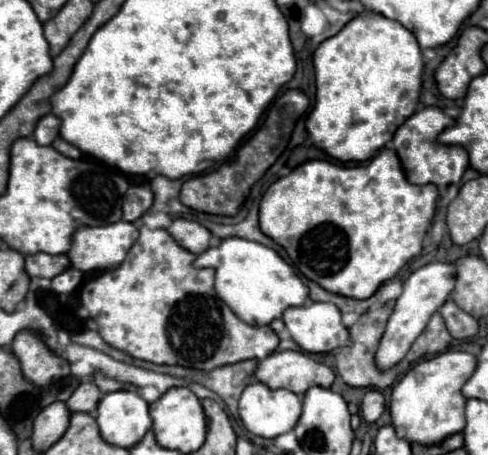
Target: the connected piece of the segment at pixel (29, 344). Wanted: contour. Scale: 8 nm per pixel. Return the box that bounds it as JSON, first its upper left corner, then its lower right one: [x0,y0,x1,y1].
[12,330,70,386]

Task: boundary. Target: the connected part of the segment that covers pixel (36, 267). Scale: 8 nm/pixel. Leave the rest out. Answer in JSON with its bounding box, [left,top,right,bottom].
[26,254,70,278]

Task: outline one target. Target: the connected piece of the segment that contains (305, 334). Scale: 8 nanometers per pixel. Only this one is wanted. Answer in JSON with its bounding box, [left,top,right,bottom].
[282,302,350,354]

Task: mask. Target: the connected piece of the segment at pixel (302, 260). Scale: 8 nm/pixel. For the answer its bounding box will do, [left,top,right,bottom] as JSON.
[260,150,438,298]

